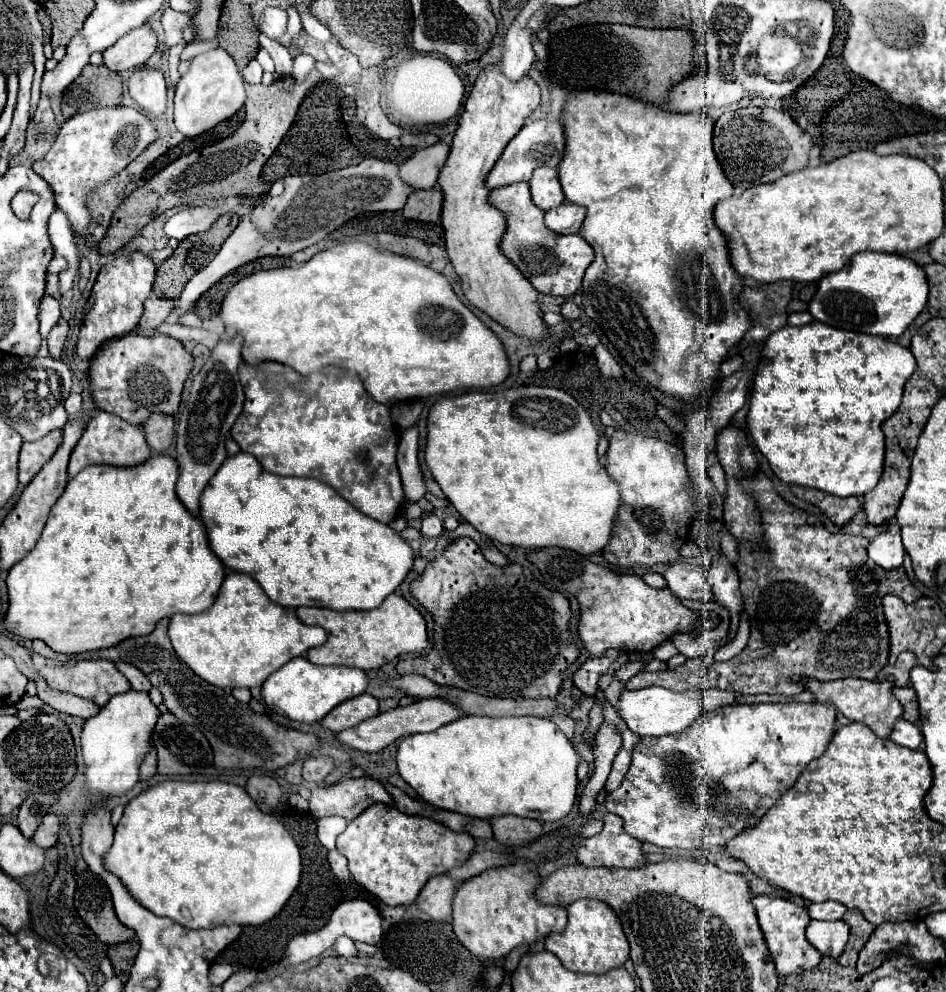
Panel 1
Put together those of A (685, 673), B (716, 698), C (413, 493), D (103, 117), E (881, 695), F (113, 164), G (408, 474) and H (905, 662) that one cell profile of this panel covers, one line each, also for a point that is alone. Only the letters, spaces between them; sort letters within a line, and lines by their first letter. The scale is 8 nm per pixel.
A
B
C G
D F
E
H

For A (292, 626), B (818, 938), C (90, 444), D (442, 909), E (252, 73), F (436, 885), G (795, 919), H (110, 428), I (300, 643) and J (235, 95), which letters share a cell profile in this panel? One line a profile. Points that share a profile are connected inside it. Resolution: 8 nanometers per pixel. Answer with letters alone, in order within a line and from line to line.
A I
B
C H
D F
E
G
J

